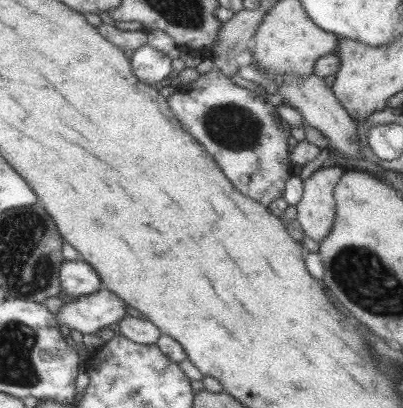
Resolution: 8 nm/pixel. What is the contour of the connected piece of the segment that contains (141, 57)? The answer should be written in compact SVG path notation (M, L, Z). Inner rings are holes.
M144 45L137 48L131 57L132 69L140 78L140 81L156 86L162 80L172 78L172 58L152 48L152 46Z

